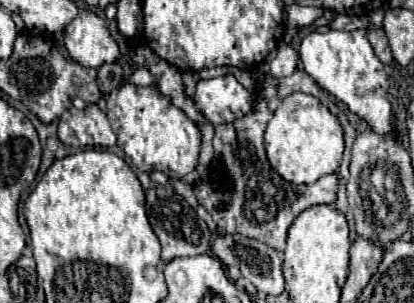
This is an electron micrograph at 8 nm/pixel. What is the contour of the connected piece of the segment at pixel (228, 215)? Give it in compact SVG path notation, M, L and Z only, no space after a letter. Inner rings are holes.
M227 68L225 72L233 74L239 84L251 94L251 112L233 120L231 124L215 126L213 150L215 160L219 162L205 178L199 178L193 188L199 204L213 216L221 234L241 234L247 238L255 238L267 246L277 248L279 252L285 248L285 238L291 222L309 206L315 204L333 204L337 194L337 176L329 174L319 178L315 184L295 186L285 182L269 164L263 144L263 132L273 112L269 108L269 100L277 98L277 80L267 74L261 80L253 80L247 70ZM223 180L229 180L229 188L221 186Z

